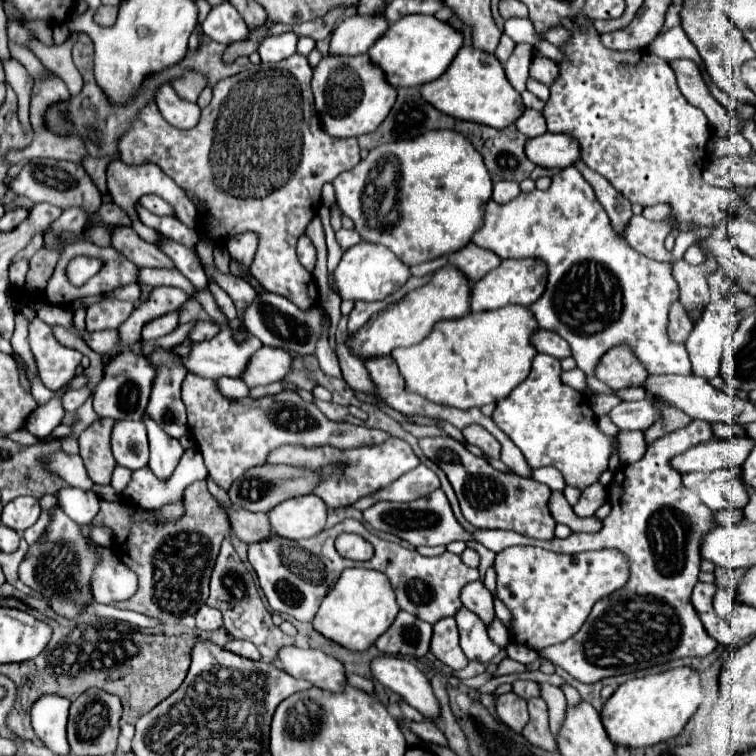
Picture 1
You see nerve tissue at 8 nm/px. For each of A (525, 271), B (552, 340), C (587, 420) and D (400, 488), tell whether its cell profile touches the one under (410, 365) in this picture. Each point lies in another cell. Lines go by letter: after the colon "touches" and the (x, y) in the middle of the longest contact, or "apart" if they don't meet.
A: touches (500, 308)
B: touches (532, 342)
C: touches (522, 380)
D: apart

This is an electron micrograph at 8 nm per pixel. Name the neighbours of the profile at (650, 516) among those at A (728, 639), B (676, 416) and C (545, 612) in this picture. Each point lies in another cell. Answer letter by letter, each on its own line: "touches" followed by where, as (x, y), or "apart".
A: touches (710, 636)
B: touches (670, 433)
C: touches (572, 554)

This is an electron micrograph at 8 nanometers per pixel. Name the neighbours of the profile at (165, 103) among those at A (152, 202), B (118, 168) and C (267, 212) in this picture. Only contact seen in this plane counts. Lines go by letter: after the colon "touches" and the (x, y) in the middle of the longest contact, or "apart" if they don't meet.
A: apart
B: apart
C: touches (173, 125)

